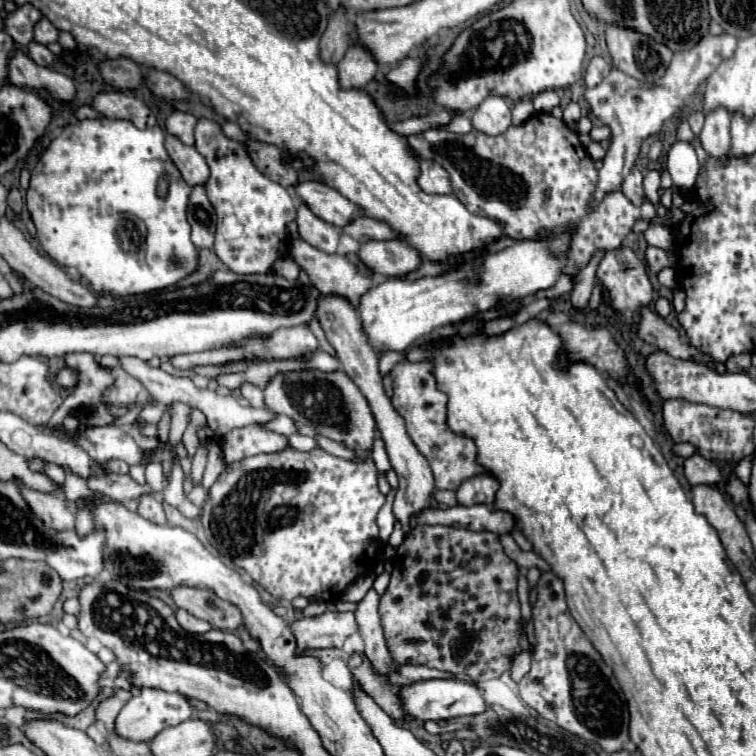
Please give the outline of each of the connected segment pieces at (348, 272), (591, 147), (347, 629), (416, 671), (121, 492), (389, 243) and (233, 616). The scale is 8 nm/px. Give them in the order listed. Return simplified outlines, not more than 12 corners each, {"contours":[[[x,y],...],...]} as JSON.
{"contours":[[[293,239],[293,261],[323,295],[357,307],[373,281],[347,257]],[[581,133],[581,143],[587,153],[601,161],[605,157],[603,143],[593,141],[587,133]],[[353,613],[289,621],[297,651],[343,647]],[[399,665],[397,677],[421,681],[433,677],[449,679],[451,673],[421,667]],[[119,473],[87,479],[93,491],[115,501],[153,495],[149,483],[139,485]],[[401,239],[367,241],[359,259],[383,277],[421,265]],[[177,587],[177,607],[215,629],[243,627],[239,607],[211,591]]]}

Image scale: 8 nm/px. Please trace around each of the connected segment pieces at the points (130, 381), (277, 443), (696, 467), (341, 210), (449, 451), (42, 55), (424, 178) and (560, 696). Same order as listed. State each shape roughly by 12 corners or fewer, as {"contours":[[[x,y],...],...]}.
{"contours":[[[121,367],[107,369],[115,383],[103,393],[107,405],[133,405],[141,383]],[[247,425],[225,435],[227,465],[259,453],[283,451],[285,435]],[[701,455],[685,459],[691,485],[717,485],[721,471]],[[315,179],[295,193],[319,219],[343,227],[359,207]],[[397,363],[393,407],[437,489],[487,473],[445,423],[431,363]],[[31,41],[29,53],[37,65],[49,67],[53,53],[45,45]],[[431,159],[421,161],[425,193],[451,193],[449,173]],[[541,573],[521,699],[605,753],[629,741],[611,667]]]}

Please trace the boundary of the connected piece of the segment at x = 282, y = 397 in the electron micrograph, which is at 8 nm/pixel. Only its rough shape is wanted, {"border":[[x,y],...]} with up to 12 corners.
{"border":[[343,373],[277,375],[265,403],[343,443],[371,451],[377,423]]}

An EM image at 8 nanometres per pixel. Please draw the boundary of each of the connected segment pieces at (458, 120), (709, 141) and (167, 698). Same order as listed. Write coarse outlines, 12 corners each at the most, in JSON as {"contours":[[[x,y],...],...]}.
{"contours":[[[455,115],[447,129],[453,133],[469,133],[471,119],[469,115]],[[725,107],[705,115],[699,139],[715,159],[725,159],[731,149]],[[141,689],[115,719],[123,739],[151,741],[193,715],[185,697]]]}

